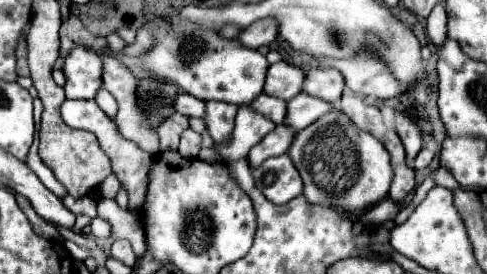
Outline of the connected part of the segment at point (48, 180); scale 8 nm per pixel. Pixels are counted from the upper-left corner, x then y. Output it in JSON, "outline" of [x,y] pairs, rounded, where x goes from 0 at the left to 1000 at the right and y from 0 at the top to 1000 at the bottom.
{"outline":[[[72,500],[72,522],[64,529],[64,551],[60,551],[60,573],[55,573],[51,595],[64,609],[64,624],[72,624],[72,639],[84,653],[84,668],[92,682],[101,682],[121,726],[129,726],[138,712],[138,690],[109,646],[113,631],[80,580],[80,566],[76,566],[76,500]]]}

